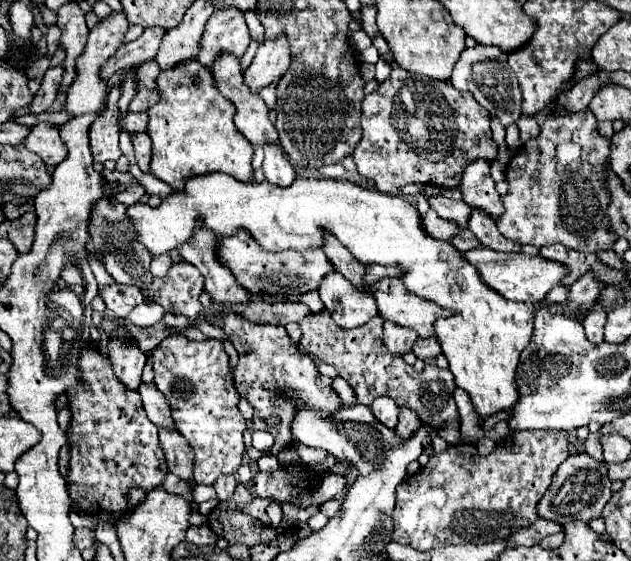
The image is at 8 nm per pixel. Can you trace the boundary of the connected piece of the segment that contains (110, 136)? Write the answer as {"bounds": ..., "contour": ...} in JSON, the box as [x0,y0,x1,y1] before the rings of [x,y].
{"bounds":[90,88,122,164],"contour":[[[112,88],[112,92],[108,94],[108,110],[104,112],[104,116],[98,116],[90,126],[90,152],[94,162],[98,164],[116,162],[122,156],[118,148],[118,98],[120,88]]]}

